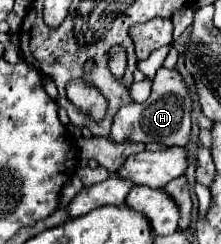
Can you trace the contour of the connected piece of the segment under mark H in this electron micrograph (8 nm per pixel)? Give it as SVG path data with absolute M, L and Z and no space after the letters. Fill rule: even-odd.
M161 67L153 79L153 89L149 99L145 103L129 103L127 107L121 107L113 121L109 137L117 143L157 141L161 145L187 145L191 139L191 111L193 111L191 91L185 85L183 75L177 69Z

